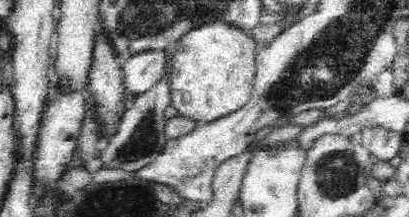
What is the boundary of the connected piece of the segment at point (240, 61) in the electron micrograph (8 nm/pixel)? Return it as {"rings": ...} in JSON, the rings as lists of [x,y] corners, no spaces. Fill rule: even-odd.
{"rings":[[[224,20],[202,22],[175,43],[170,99],[177,113],[209,122],[240,109],[250,99],[255,80],[256,41],[245,29]]]}

